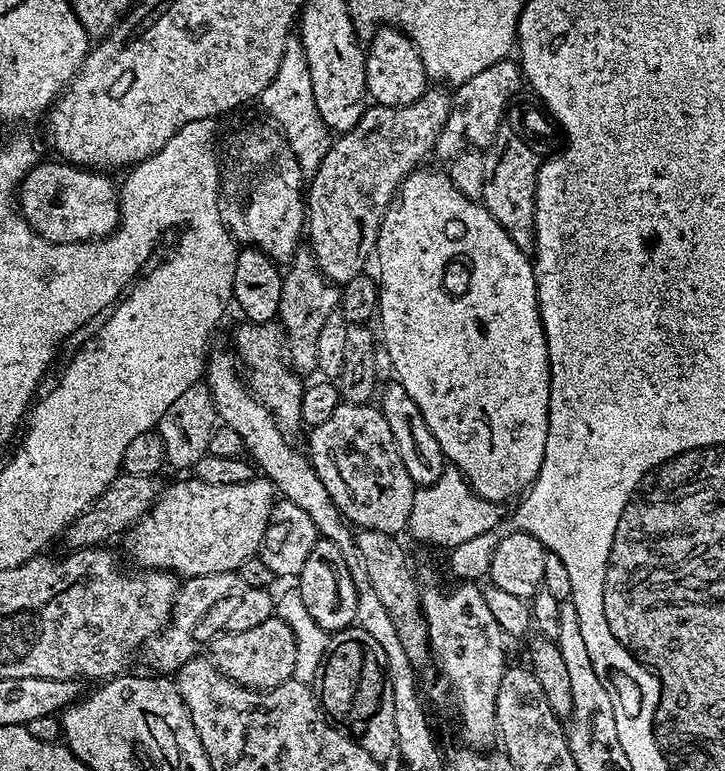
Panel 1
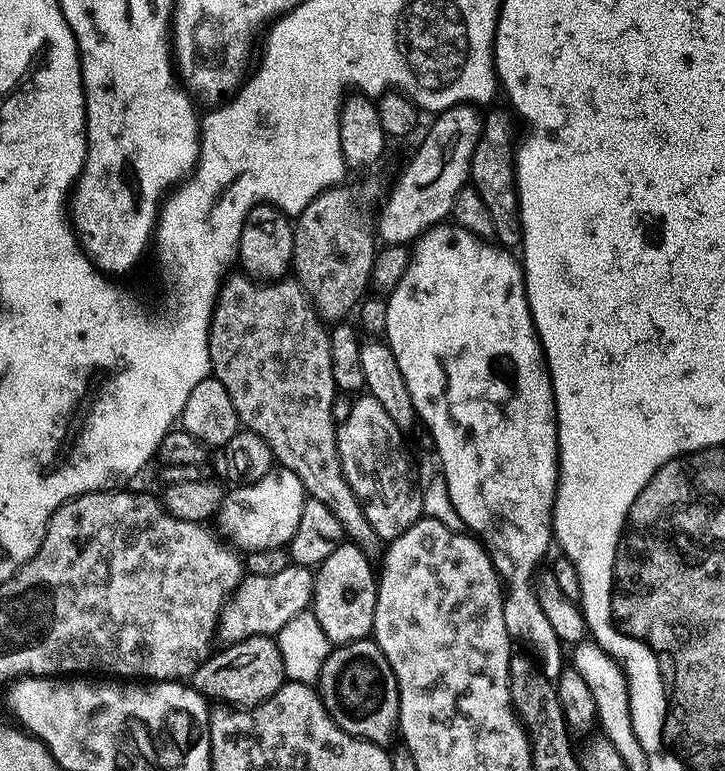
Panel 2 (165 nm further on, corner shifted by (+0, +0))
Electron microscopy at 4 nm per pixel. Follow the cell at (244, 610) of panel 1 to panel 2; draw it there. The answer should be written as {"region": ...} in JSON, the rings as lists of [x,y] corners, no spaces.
{"region":[[[290,566],[270,578],[245,575],[236,585],[234,595],[223,605],[218,616],[219,627],[224,627],[228,632],[236,628],[236,640],[244,640],[248,636],[275,637],[282,630],[282,626],[290,622],[290,618],[311,605],[313,579],[313,569],[308,566]]]}

